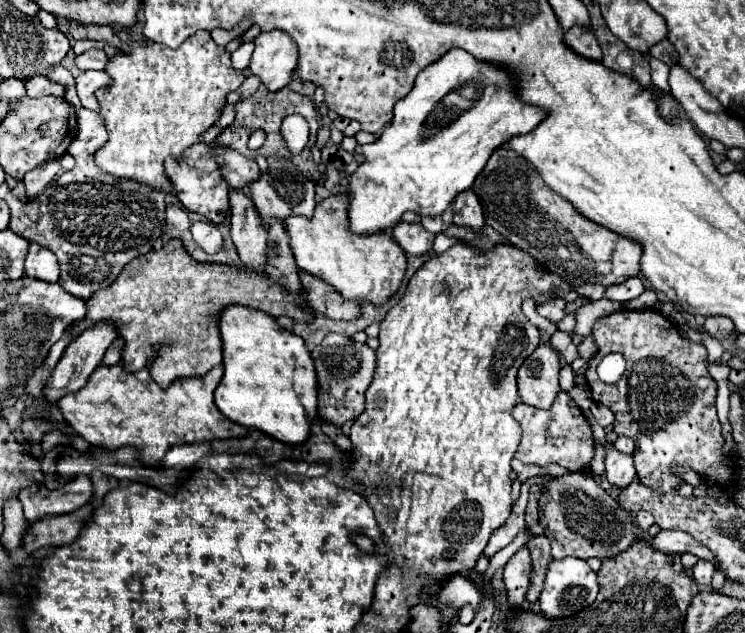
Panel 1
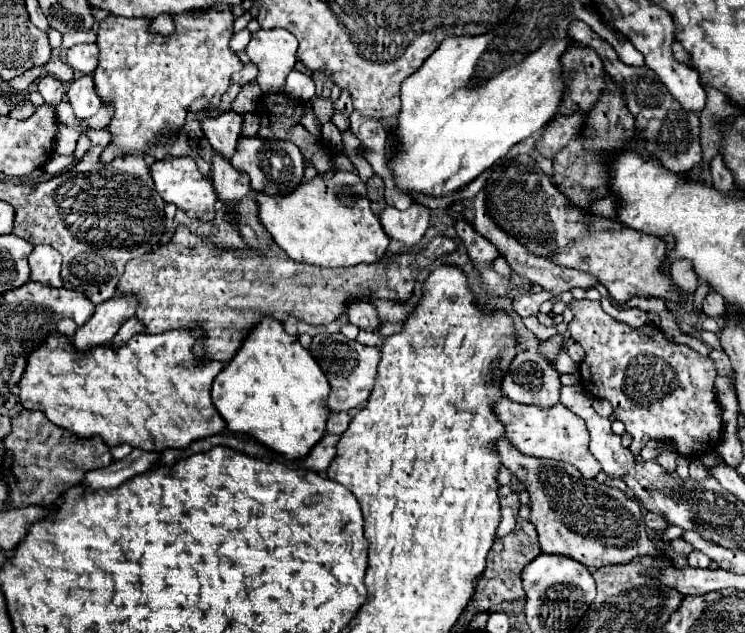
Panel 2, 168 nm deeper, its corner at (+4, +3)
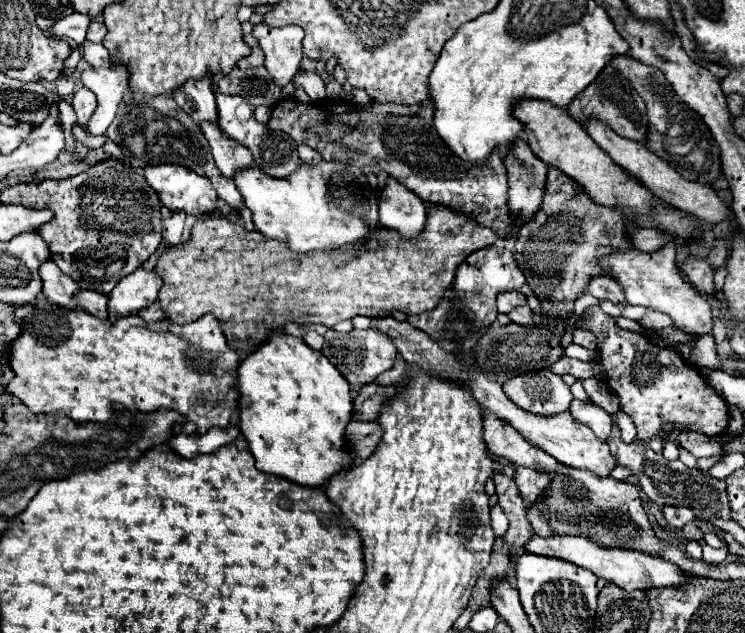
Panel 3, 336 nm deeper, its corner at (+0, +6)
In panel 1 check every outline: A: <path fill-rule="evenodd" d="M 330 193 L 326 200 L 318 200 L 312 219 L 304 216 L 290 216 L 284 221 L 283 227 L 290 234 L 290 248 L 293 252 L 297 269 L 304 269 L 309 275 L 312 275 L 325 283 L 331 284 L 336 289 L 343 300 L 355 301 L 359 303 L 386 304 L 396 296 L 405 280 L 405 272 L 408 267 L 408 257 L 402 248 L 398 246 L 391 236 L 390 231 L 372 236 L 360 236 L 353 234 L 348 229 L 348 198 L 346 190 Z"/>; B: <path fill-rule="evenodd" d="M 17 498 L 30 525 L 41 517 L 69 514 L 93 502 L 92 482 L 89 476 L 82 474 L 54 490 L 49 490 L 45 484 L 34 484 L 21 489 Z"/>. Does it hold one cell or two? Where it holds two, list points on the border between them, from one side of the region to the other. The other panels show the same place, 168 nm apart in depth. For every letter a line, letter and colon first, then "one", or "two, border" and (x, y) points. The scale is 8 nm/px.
A: one
B: one

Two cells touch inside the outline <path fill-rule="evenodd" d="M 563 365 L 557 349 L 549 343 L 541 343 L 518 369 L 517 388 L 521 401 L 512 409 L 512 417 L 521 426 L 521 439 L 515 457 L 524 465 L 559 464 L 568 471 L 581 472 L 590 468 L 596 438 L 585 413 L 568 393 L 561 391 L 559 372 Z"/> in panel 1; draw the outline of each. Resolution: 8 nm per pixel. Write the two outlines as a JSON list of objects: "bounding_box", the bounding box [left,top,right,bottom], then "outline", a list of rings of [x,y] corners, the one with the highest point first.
[{"bounding_box":[517,343,564,409],"outline":[[[541,343],[530,357],[520,366],[517,373],[517,388],[521,402],[535,408],[547,409],[552,406],[556,394],[561,392],[559,372],[564,365],[561,355],[549,343]]]},{"bounding_box":[512,392,594,472],"outline":[[[558,392],[550,408],[535,408],[525,402],[516,404],[512,409],[512,417],[521,426],[521,439],[515,457],[524,465],[548,466],[559,464],[572,472],[586,471],[590,468],[594,456],[592,427],[585,413],[574,403],[566,392]]]}]

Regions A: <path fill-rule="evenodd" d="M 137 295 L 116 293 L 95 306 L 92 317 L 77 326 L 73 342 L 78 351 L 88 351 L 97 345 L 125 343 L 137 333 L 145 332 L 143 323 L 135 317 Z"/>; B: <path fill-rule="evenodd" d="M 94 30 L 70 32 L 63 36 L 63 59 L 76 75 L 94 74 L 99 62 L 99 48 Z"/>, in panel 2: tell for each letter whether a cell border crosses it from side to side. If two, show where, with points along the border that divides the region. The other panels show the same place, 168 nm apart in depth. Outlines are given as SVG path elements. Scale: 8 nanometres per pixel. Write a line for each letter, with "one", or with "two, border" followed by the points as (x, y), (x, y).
A: two, border (134, 316), (128, 318), (119, 327), (112, 338), (113, 341)
B: two, border (94, 44), (77, 43), (64, 50)

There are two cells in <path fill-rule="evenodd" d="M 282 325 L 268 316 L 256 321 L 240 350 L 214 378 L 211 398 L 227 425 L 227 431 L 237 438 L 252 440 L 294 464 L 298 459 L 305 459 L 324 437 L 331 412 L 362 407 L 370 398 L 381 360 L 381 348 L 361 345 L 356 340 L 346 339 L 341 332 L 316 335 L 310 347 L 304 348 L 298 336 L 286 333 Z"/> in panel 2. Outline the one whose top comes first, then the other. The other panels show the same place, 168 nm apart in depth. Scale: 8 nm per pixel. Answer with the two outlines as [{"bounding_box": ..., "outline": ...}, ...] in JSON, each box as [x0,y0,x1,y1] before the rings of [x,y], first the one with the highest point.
[{"bounding_box":[211,316,331,464],"outline":[[[268,316],[256,321],[240,350],[214,378],[211,398],[227,425],[227,431],[237,438],[252,440],[294,464],[298,459],[305,459],[326,434],[326,421],[331,413],[327,405],[331,385],[309,348],[301,345],[298,336],[286,333],[282,325]]]},{"bounding_box":[309,332,381,412],"outline":[[[324,332],[313,337],[309,347],[310,353],[318,362],[325,373],[331,391],[327,399],[327,405],[331,412],[346,412],[362,407],[372,394],[373,385],[377,377],[377,370],[381,360],[381,348],[361,345],[358,341],[346,339],[341,332],[330,334]]]}]

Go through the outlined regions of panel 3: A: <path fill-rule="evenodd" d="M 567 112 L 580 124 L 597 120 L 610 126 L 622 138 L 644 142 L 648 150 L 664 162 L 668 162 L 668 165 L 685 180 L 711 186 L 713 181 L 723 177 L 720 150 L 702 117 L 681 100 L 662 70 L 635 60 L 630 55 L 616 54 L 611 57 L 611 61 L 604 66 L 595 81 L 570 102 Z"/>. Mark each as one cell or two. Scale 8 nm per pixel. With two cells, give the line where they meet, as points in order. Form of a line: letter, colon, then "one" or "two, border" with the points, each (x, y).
A: two, border (608, 63), (628, 80), (644, 103), (648, 124), (646, 139), (643, 141)

